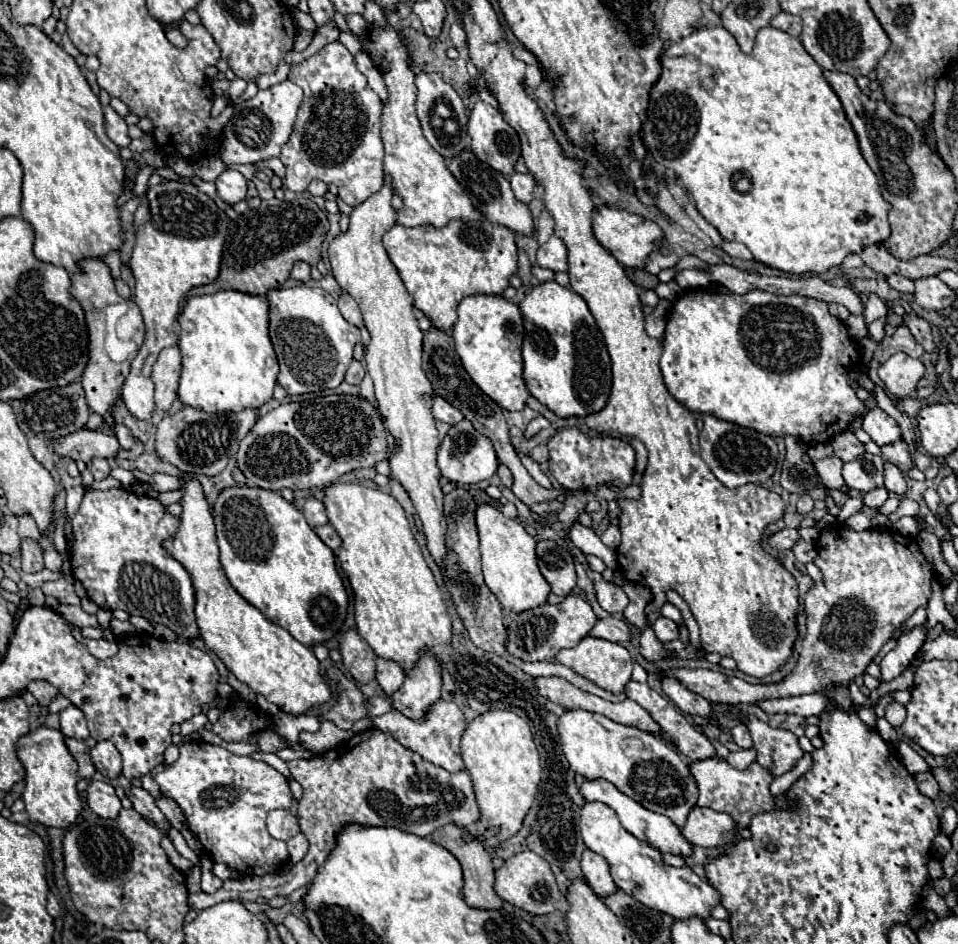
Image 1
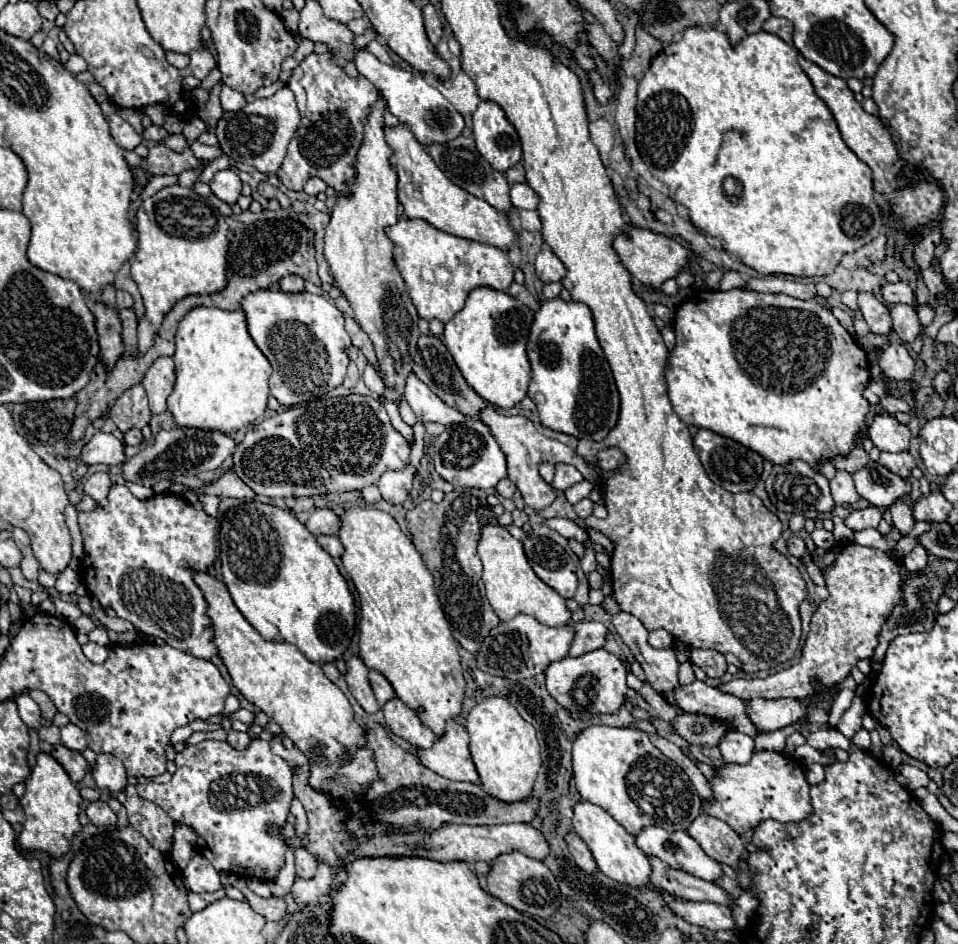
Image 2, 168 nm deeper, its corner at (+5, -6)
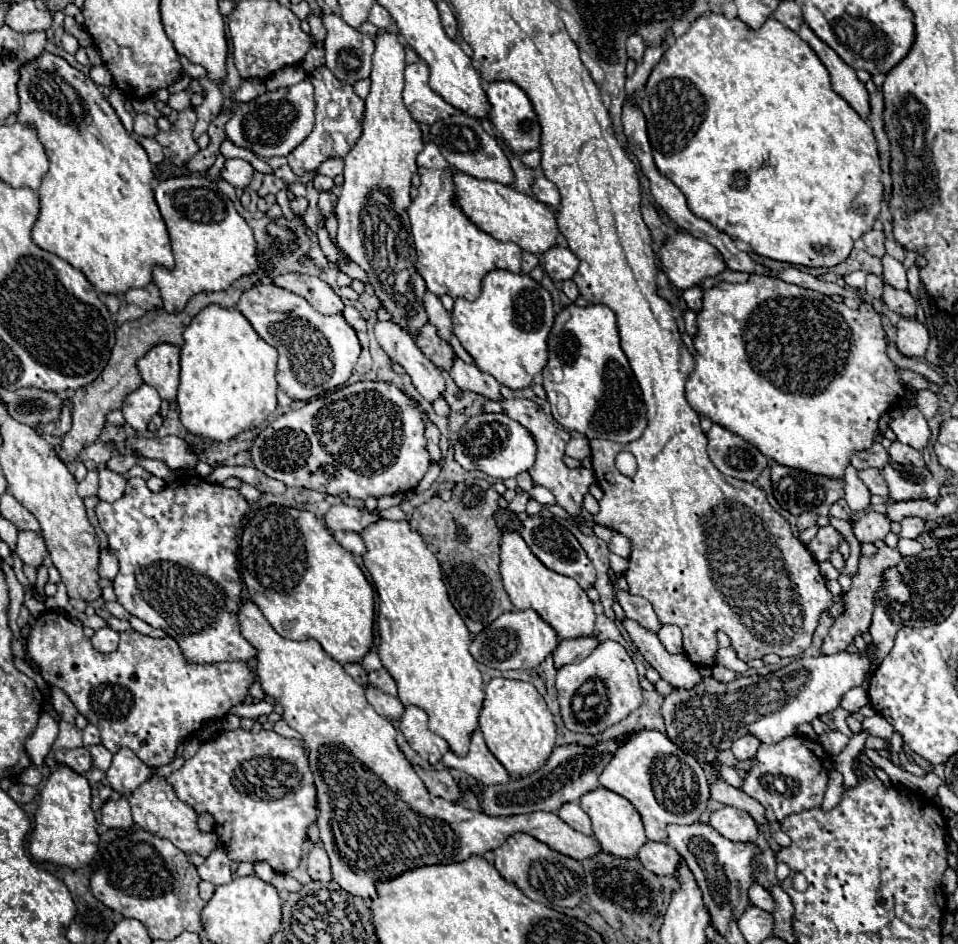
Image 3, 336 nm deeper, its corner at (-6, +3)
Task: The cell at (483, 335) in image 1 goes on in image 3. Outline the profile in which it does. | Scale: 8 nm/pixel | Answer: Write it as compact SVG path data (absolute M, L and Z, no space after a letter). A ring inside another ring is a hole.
M491 270L483 278L481 296L473 302L465 298L455 300L453 308L453 332L463 344L463 348L475 358L477 366L487 374L493 374L499 384L511 390L521 390L533 384L535 374L539 374L547 364L547 336L555 322L555 310L551 294L527 274L513 274L509 270Z

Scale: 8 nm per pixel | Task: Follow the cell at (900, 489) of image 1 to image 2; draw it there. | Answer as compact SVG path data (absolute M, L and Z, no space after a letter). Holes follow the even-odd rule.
M898 497L890 507L890 515L892 515L892 525L902 533L902 535L908 535L912 529L914 529L914 517L912 517L912 511L906 503L906 499Z

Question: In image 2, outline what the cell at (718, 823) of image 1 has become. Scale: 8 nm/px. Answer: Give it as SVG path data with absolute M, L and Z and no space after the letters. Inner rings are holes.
M700 813L688 827L688 835L700 843L702 851L710 859L718 863L726 863L734 869L738 867L738 859L744 853L744 843L740 835L734 829L730 829L724 821Z

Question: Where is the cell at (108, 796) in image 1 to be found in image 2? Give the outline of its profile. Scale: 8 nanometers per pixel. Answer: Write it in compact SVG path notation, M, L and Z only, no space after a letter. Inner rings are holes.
M92 801L92 803L88 803L86 815L98 827L114 827L116 825L116 813L108 807L106 801Z

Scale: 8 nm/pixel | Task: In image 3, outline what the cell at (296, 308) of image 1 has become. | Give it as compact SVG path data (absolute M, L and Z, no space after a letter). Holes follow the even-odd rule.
M257 284L245 290L237 302L237 310L269 346L277 348L277 382L291 400L311 400L313 396L331 392L353 374L361 346L355 330L341 314L317 314L305 298L273 284Z

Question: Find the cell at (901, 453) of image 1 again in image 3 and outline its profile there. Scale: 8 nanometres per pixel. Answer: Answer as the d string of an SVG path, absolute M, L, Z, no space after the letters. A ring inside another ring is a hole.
M893 442L893 444L891 444L889 456L891 456L891 462L897 462L897 464L925 466L921 452L915 450L915 448L911 448L911 446L905 446L905 444L901 444L901 442Z

